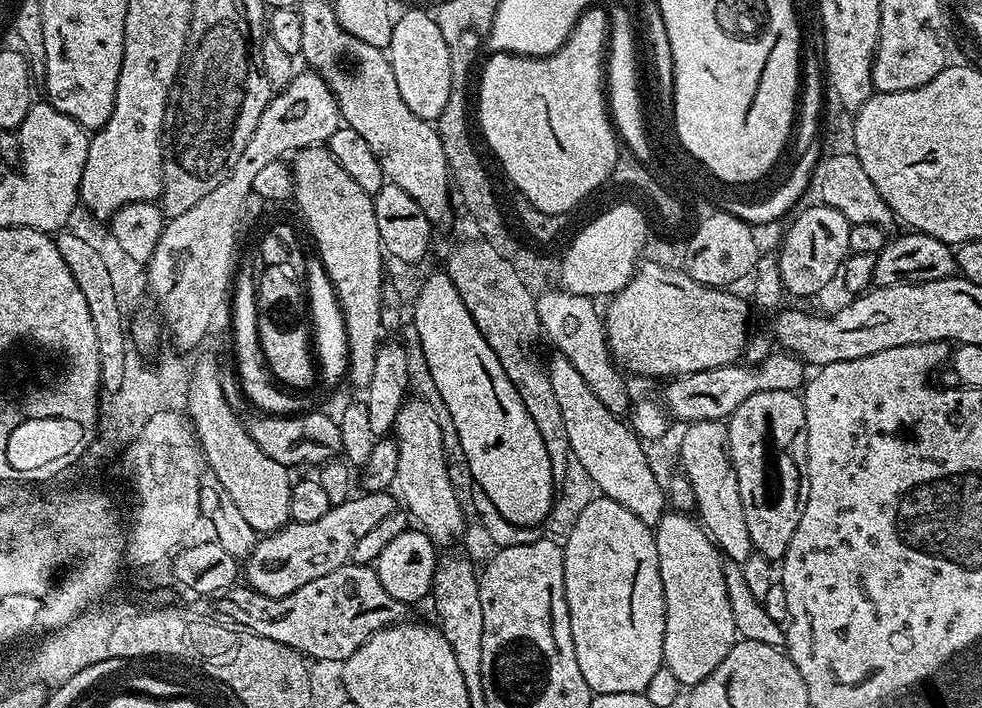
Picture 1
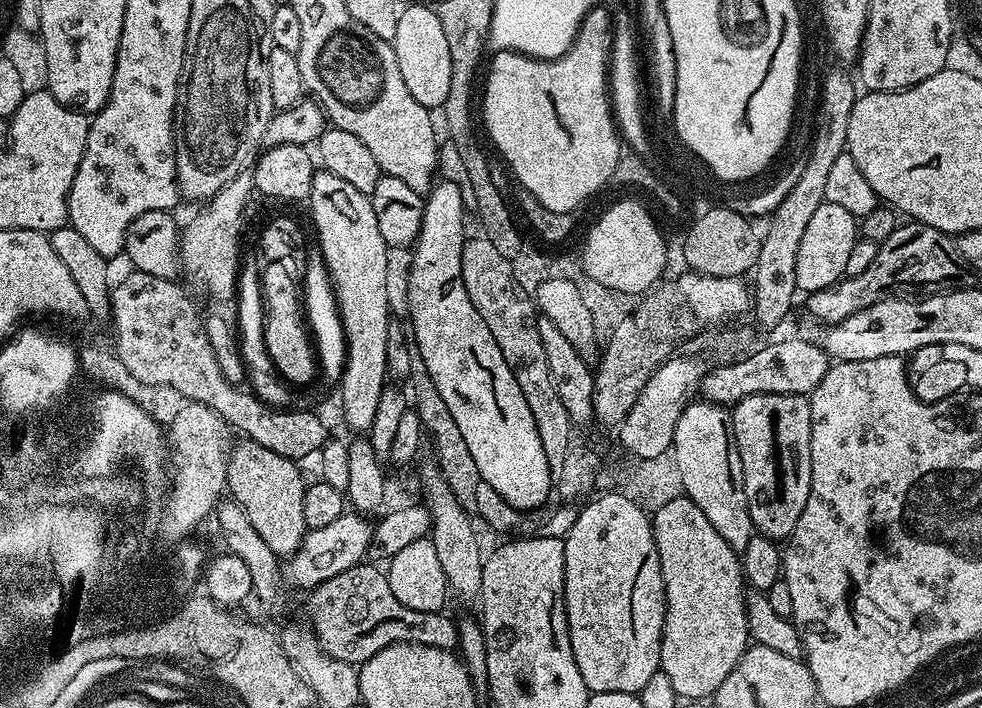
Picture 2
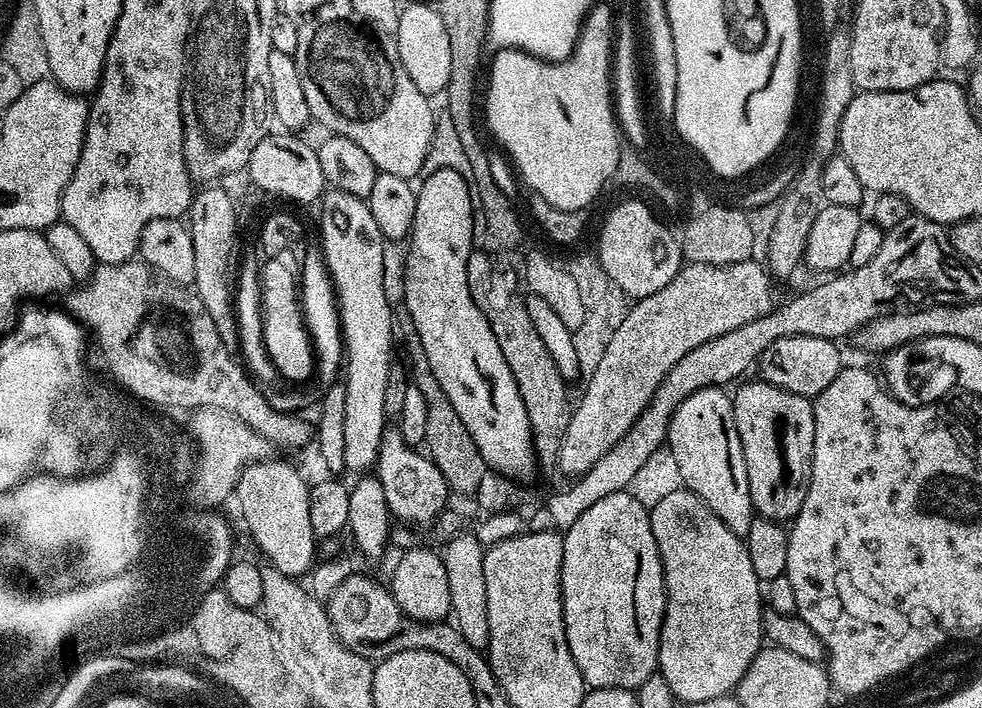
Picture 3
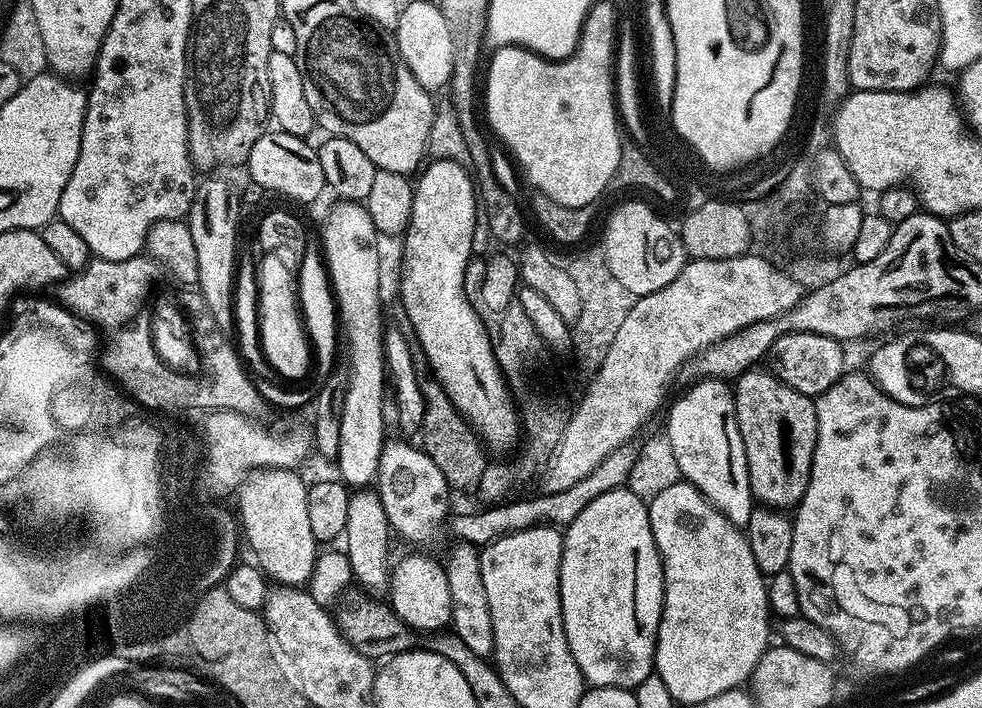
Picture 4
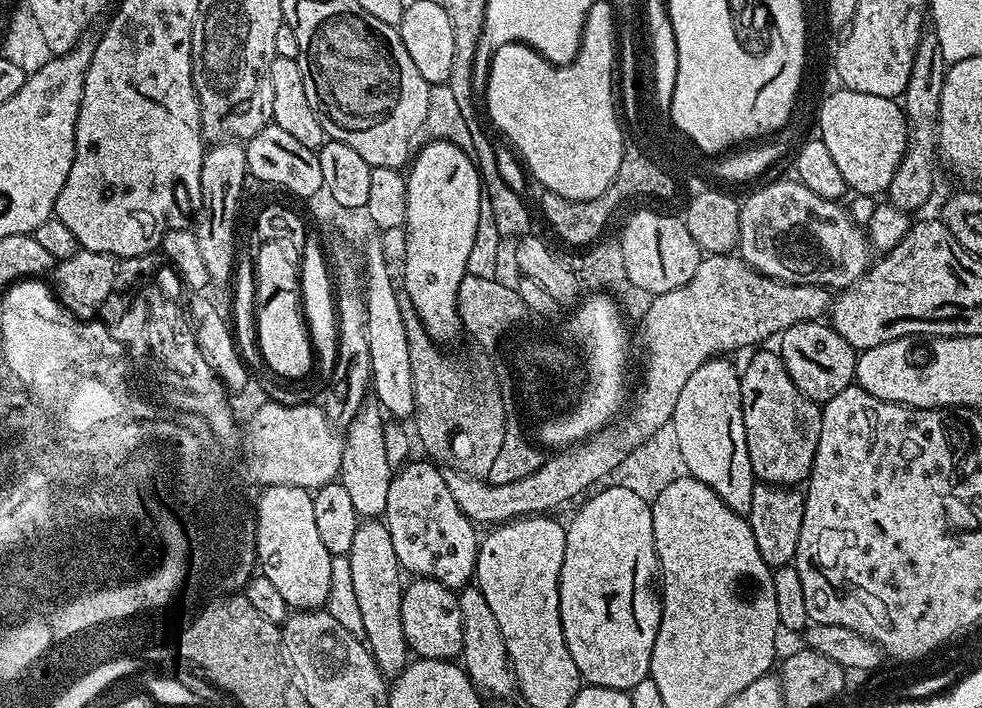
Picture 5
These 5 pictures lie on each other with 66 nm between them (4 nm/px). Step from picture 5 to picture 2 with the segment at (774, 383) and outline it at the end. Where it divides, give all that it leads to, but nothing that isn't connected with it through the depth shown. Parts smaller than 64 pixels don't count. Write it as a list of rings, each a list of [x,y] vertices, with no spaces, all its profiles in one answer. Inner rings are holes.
[[[754,394],[737,402],[731,414],[752,527],[766,538],[787,541],[806,510],[806,498],[810,498],[812,489],[807,399],[786,394]]]

